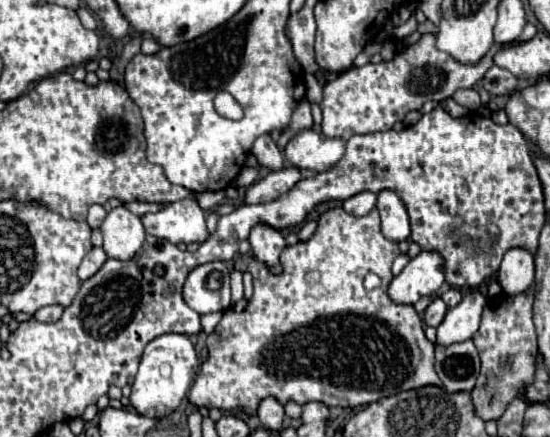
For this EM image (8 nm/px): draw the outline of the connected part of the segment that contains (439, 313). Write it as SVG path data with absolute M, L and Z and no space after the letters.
M437 297L429 303L429 307L425 309L425 323L429 327L439 327L441 321L445 319L445 313L447 313L447 305Z

